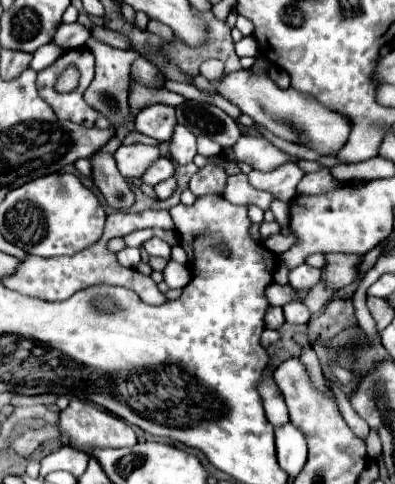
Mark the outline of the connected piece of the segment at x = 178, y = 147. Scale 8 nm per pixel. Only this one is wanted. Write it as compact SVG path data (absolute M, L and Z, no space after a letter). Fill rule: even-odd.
M176 126L174 136L170 140L170 150L172 150L174 162L178 162L178 164L192 162L192 158L196 156L196 136L190 134L188 128Z

